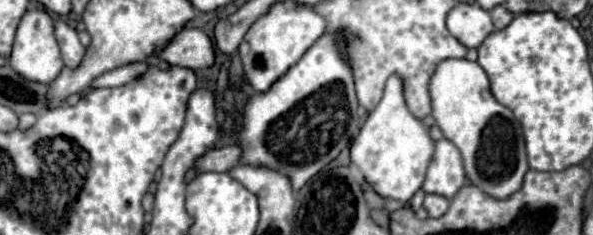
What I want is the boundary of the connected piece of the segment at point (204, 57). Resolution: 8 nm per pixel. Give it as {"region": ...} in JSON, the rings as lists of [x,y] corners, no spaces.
{"region":[[[185,27],[181,33],[177,33],[173,41],[163,49],[163,53],[157,55],[171,65],[179,65],[191,71],[205,69],[215,63],[213,41],[205,31],[193,27]]]}

